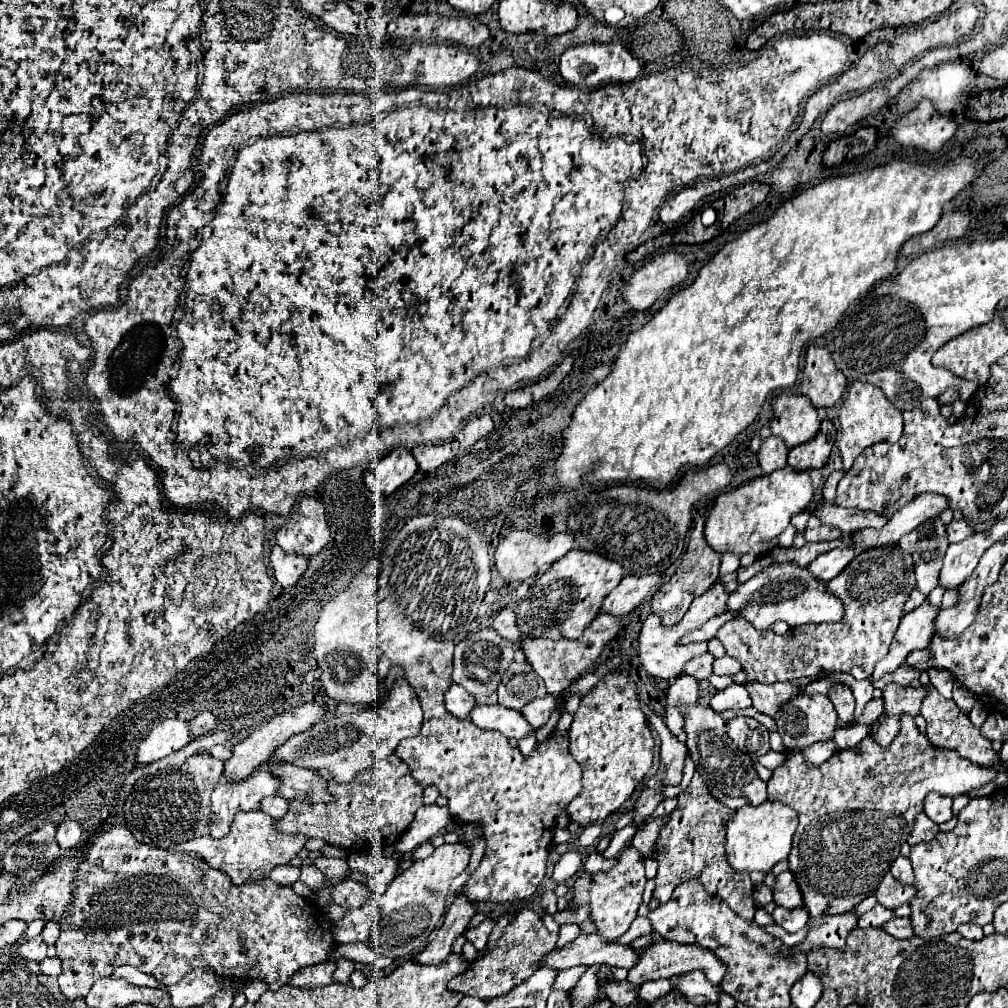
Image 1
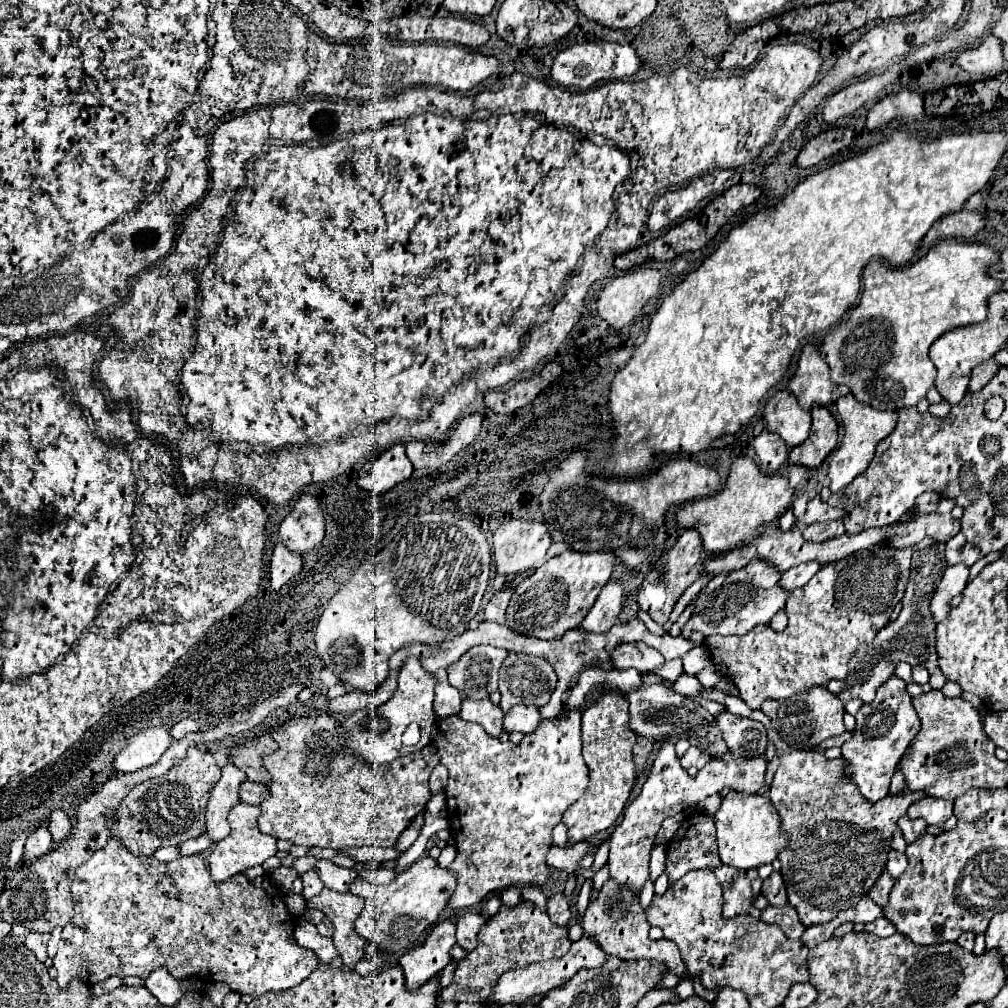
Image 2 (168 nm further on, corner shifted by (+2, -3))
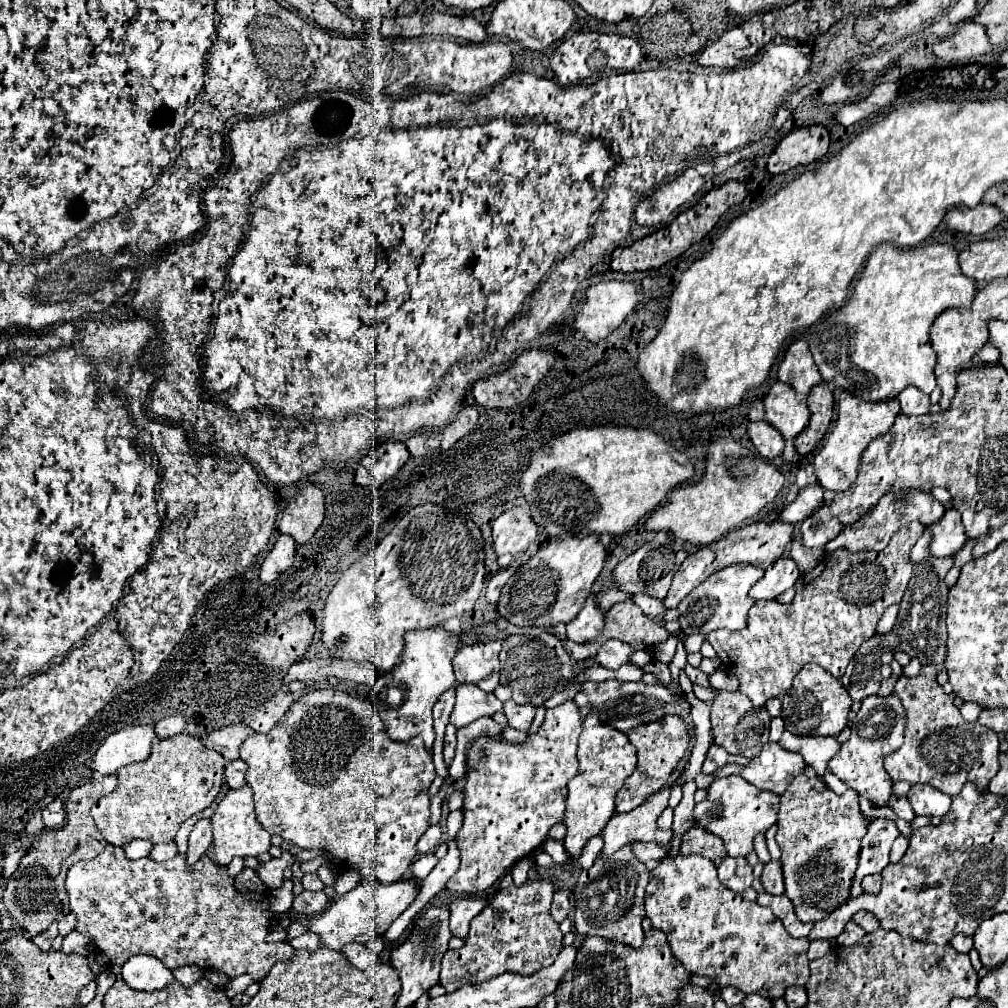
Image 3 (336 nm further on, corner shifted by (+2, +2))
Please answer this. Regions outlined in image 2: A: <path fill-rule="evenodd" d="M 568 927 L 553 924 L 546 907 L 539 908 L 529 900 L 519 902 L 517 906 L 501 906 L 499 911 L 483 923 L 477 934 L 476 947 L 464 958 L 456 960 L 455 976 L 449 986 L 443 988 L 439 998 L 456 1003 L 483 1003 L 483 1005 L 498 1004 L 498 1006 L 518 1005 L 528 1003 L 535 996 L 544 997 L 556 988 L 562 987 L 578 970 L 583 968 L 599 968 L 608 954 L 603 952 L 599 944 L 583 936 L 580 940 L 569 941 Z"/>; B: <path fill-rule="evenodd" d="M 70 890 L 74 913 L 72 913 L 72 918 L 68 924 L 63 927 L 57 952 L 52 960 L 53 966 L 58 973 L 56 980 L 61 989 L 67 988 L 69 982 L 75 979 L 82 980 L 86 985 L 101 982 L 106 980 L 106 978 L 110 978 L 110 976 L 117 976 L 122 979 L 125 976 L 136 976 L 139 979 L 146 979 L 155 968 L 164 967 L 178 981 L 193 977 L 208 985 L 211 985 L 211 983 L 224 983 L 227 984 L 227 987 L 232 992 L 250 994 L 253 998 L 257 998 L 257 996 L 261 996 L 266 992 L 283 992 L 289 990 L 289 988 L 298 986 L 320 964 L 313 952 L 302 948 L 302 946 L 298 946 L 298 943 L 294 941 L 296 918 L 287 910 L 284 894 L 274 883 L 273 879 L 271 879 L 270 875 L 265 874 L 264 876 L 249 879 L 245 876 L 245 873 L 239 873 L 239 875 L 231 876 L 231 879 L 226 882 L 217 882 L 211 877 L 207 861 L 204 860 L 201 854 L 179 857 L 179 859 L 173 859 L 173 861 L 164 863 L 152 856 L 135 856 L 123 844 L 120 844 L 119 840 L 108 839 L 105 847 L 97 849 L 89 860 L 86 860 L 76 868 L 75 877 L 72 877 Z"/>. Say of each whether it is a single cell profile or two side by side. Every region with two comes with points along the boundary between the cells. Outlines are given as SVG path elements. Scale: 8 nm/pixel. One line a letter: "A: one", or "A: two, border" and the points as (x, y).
A: two, border (571, 943), (560, 957), (507, 970), (481, 1002)
B: one

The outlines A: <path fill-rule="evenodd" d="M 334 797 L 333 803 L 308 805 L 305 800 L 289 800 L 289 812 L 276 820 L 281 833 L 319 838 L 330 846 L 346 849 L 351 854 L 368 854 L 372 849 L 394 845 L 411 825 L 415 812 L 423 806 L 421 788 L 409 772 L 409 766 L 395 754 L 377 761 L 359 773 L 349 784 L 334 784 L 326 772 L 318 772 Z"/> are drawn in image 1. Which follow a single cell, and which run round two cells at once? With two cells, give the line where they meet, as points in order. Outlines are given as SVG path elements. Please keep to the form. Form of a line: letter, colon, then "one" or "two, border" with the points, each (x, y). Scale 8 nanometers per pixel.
A: one

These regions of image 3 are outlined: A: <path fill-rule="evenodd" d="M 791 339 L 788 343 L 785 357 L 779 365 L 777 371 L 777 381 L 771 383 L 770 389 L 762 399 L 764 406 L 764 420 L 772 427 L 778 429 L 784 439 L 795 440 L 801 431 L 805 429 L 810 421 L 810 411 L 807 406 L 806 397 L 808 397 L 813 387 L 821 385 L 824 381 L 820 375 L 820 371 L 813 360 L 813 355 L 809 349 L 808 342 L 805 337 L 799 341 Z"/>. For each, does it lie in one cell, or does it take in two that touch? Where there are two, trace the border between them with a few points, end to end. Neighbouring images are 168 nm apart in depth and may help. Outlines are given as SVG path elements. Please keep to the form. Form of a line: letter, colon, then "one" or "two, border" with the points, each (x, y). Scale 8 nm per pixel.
A: two, border (777, 380), (786, 382), (793, 389), (794, 393), (805, 402)

